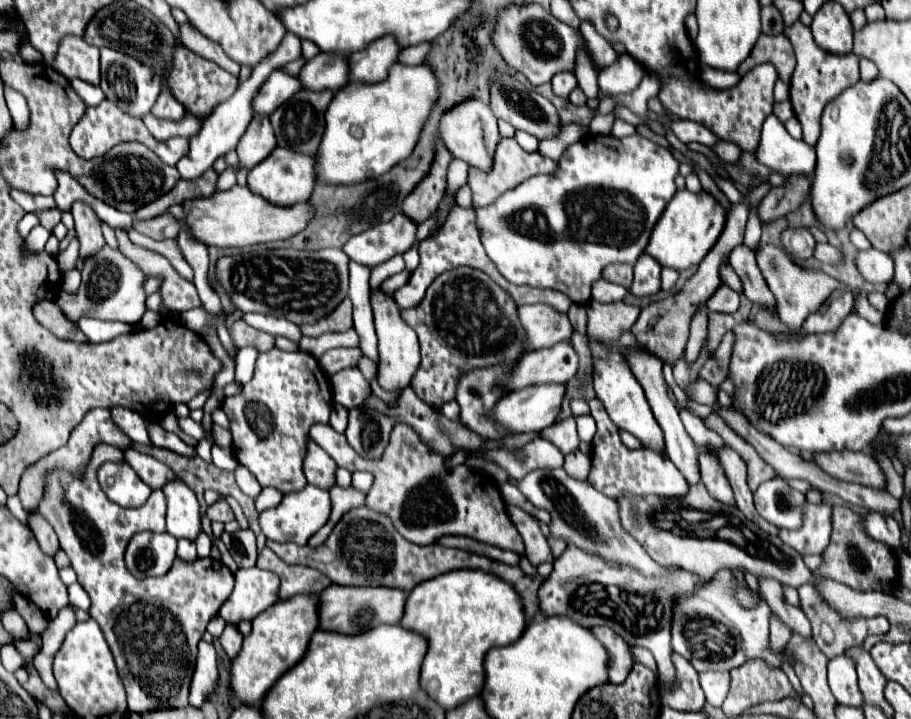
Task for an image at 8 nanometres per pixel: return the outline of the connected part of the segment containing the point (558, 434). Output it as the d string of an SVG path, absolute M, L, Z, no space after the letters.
M568 416L560 422L556 422L554 426L546 428L546 430L540 430L538 436L550 440L552 444L556 444L562 454L568 454L570 450L576 450L580 440L578 440L578 434L576 434L576 422L574 422L574 416Z

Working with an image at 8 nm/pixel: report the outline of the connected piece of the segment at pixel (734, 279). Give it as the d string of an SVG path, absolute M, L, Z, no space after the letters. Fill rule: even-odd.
M726 260L722 266L720 266L718 274L720 274L722 284L726 284L726 286L734 288L738 294L742 294L742 280L740 280L740 276L734 272L734 268L730 266L730 262L728 262L728 260Z

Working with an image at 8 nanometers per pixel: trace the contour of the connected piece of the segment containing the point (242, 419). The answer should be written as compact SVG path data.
M278 348L262 352L252 380L238 396L226 398L222 408L230 420L238 462L256 476L262 488L274 486L282 494L288 494L308 484L302 468L308 452L308 432L318 422L328 424L332 412L328 380L312 354L282 352Z

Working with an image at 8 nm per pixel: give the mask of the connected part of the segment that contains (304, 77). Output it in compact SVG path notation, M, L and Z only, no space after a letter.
M320 52L312 60L308 60L300 74L296 76L304 90L340 90L346 84L346 56L344 54L326 54Z

